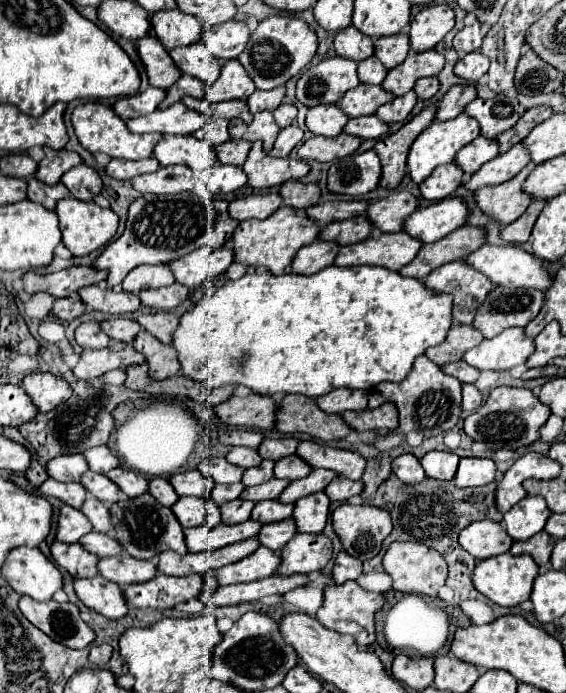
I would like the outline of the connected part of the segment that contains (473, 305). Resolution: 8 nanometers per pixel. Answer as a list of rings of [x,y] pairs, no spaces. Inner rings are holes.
[[[448,262],[438,266],[424,284],[436,292],[448,292],[454,296],[454,322],[460,324],[472,324],[474,314],[478,312],[478,306],[486,300],[486,294],[494,290],[494,282],[486,280],[484,274],[478,274],[468,262]]]

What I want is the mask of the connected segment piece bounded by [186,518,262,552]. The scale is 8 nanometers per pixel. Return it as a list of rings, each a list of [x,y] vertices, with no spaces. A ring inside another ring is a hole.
[[[252,518],[246,522],[240,522],[236,526],[226,526],[220,524],[216,528],[186,528],[186,544],[188,544],[188,552],[204,552],[204,550],[216,550],[246,538],[252,538],[258,534],[258,530],[262,528],[260,522],[254,522]]]

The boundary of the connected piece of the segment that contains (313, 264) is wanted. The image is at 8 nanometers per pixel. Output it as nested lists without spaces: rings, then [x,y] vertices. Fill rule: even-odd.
[[[314,240],[312,244],[298,250],[298,254],[292,262],[292,272],[296,272],[296,274],[314,274],[314,272],[334,264],[338,248],[340,246],[336,242]]]

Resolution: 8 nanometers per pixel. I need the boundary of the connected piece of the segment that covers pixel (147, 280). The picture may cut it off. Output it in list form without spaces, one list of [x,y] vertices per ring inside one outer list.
[[[168,264],[158,266],[138,266],[134,268],[122,282],[122,290],[126,292],[140,292],[144,288],[160,288],[174,284],[176,278]]]

